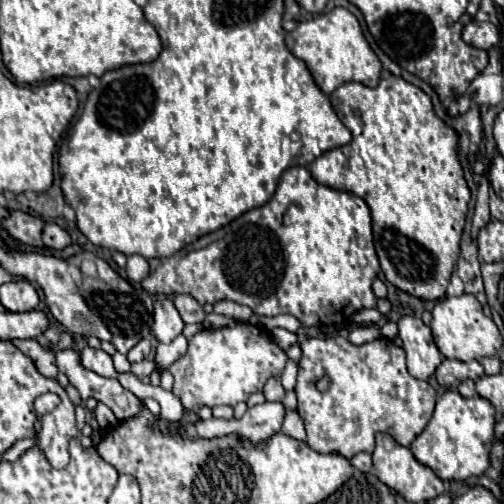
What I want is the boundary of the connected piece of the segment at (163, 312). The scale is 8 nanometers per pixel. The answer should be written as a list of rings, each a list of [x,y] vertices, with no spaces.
[[[159,298],[155,302],[155,312],[153,312],[153,334],[159,342],[171,342],[175,336],[179,336],[183,330],[183,320],[173,306],[171,298]]]

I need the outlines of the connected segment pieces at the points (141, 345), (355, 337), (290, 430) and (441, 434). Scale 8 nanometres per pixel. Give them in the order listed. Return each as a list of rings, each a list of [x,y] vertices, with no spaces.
[[[141,340],[141,342],[137,342],[137,344],[129,350],[127,360],[129,360],[129,362],[141,362],[143,358],[149,356],[149,352],[151,352],[151,344],[149,344],[149,340]]]
[[[367,324],[367,326],[357,326],[349,334],[349,342],[351,344],[365,344],[365,342],[373,342],[379,336],[381,336],[379,334],[379,326],[377,324]]]
[[[289,410],[285,414],[285,420],[283,420],[283,426],[281,426],[281,432],[291,436],[291,438],[297,438],[297,440],[307,440],[305,436],[305,428],[303,428],[303,420],[299,418],[299,414],[295,410]]]
[[[447,390],[435,406],[427,428],[411,444],[415,458],[429,466],[441,480],[461,480],[483,474],[491,466],[491,444],[495,426],[495,408],[481,396],[463,398],[459,392]]]

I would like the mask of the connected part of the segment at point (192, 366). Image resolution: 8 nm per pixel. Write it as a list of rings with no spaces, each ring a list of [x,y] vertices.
[[[237,322],[233,326],[201,330],[189,340],[187,354],[169,368],[175,378],[173,394],[185,410],[197,410],[201,406],[213,408],[217,404],[235,406],[237,402],[245,402],[253,392],[261,392],[271,376],[281,376],[285,362],[285,350],[259,326]]]

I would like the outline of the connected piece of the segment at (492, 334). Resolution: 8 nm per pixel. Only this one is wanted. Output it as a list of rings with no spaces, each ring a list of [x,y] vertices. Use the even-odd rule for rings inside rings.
[[[461,294],[457,298],[445,298],[437,302],[433,308],[431,330],[437,348],[445,358],[467,362],[467,360],[481,360],[485,356],[495,356],[501,352],[503,344],[501,332],[495,326],[495,322],[483,314],[483,308],[473,294]]]

